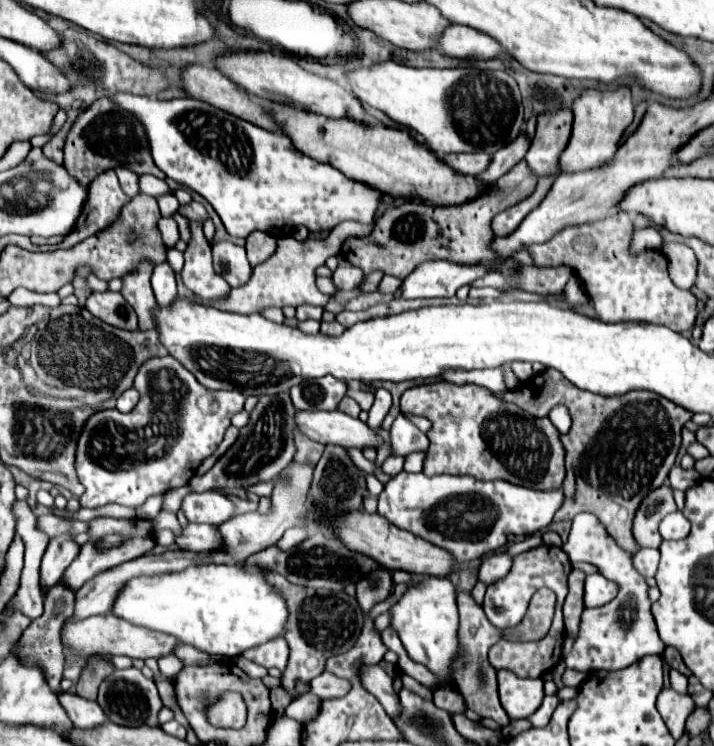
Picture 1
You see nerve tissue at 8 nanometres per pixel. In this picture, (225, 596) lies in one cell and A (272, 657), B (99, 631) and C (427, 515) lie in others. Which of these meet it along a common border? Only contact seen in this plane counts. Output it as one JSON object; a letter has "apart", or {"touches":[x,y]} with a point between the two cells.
{"A":{"touches":[261,644]},"B":{"touches":[147,627]},"C":"apart"}

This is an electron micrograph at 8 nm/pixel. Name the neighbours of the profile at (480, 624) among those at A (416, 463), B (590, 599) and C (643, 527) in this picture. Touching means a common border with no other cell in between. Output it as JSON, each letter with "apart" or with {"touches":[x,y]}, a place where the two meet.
{"A":"apart","B":"apart","C":"apart"}

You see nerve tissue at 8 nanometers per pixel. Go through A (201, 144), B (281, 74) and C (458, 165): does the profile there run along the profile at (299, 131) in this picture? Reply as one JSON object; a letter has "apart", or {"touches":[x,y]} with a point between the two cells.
{"A":{"touches":[332,166]},"B":{"touches":[317,114]},"C":{"touches":[453,171]}}

